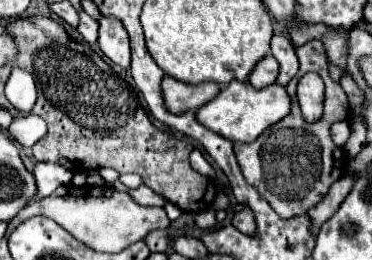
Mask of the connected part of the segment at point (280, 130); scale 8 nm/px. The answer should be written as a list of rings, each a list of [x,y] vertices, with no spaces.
[[[310,41],[302,47],[296,47],[298,59],[300,59],[300,77],[304,73],[318,73],[322,81],[326,83],[326,99],[324,99],[324,115],[318,123],[306,123],[296,99],[296,85],[298,77],[290,81],[286,87],[290,99],[292,99],[292,111],[288,117],[278,121],[278,125],[272,125],[266,129],[256,141],[252,143],[234,143],[234,153],[238,159],[238,165],[246,177],[246,181],[270,203],[270,207],[282,217],[292,219],[298,215],[304,215],[310,207],[314,207],[318,201],[324,199],[330,185],[342,177],[344,167],[334,167],[334,151],[336,145],[330,139],[330,125],[334,121],[348,119],[348,97],[344,89],[334,83],[328,75],[326,65],[326,51],[322,41]]]

